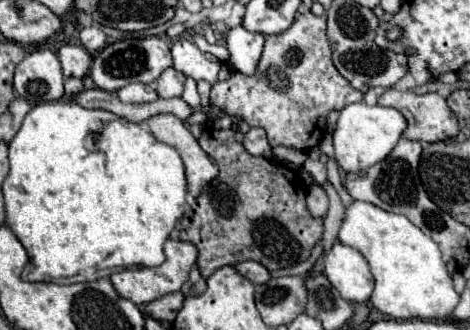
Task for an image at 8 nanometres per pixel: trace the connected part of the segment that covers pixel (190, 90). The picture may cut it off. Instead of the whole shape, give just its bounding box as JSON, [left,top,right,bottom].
[182,78,200,108]

